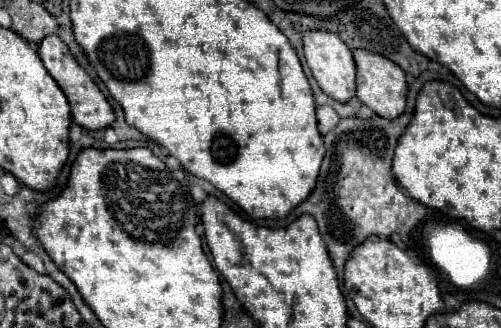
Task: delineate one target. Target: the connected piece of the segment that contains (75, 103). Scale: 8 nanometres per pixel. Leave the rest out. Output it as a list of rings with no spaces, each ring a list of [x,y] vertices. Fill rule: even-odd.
[[[46,36],[40,42],[40,58],[42,58],[46,70],[50,72],[50,76],[54,76],[54,80],[58,82],[58,86],[66,94],[68,104],[72,108],[72,118],[78,126],[82,126],[86,130],[104,130],[114,124],[116,114],[114,114],[112,106],[108,104],[106,96],[100,92],[100,88],[94,84],[94,80],[86,74],[86,70],[74,60],[68,46],[58,36]]]

